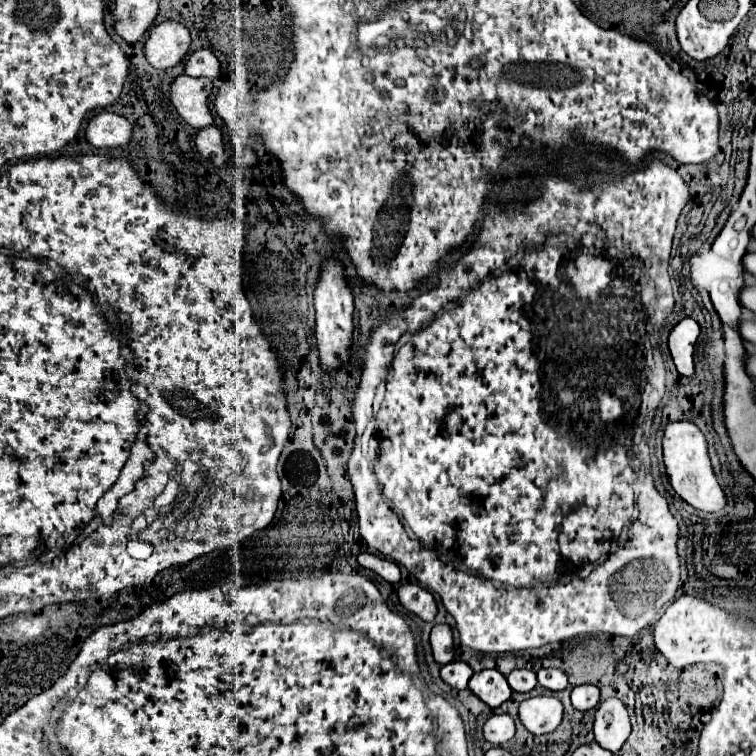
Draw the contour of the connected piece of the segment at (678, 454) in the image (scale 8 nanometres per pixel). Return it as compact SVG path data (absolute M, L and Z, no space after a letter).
M690 421L668 423L664 427L664 437L662 437L662 455L664 455L664 467L666 467L668 481L680 499L684 499L694 509L706 511L706 513L720 511L726 505L726 495L722 487L718 485L716 475L710 467L706 439L694 423Z

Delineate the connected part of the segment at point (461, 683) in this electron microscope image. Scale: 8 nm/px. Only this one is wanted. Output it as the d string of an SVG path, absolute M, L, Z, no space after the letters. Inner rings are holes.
M452 661L440 669L440 677L444 683L448 683L454 689L466 689L470 677L472 677L472 667L464 661Z

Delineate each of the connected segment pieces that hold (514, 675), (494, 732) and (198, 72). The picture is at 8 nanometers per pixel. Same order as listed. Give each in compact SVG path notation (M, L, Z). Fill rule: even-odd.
M518 669L518 671L512 671L508 675L508 683L514 691L518 693L528 693L536 687L536 673L534 671L526 671L526 669Z
M508 713L492 715L482 727L482 735L492 745L502 745L502 743L510 741L514 737L514 721L512 721L512 717Z
M210 49L194 51L188 57L186 69L184 69L184 73L190 77L208 77L208 79L218 77L218 71L220 71L220 63Z

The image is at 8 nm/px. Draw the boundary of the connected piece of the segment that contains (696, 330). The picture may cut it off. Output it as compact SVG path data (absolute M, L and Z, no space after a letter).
M690 317L678 321L670 331L668 349L680 375L686 377L694 375L694 343L698 335L700 335L700 325Z

